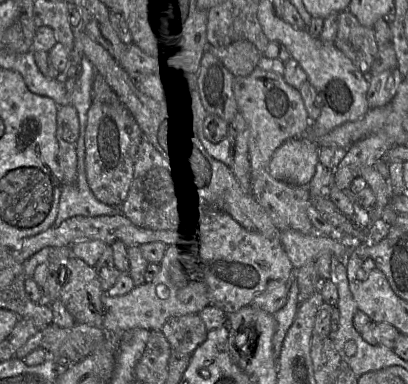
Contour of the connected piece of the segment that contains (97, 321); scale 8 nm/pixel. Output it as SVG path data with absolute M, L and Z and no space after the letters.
M77 257L65 264L66 279L60 289L59 300L74 317L76 324L102 328L105 308L99 272Z

